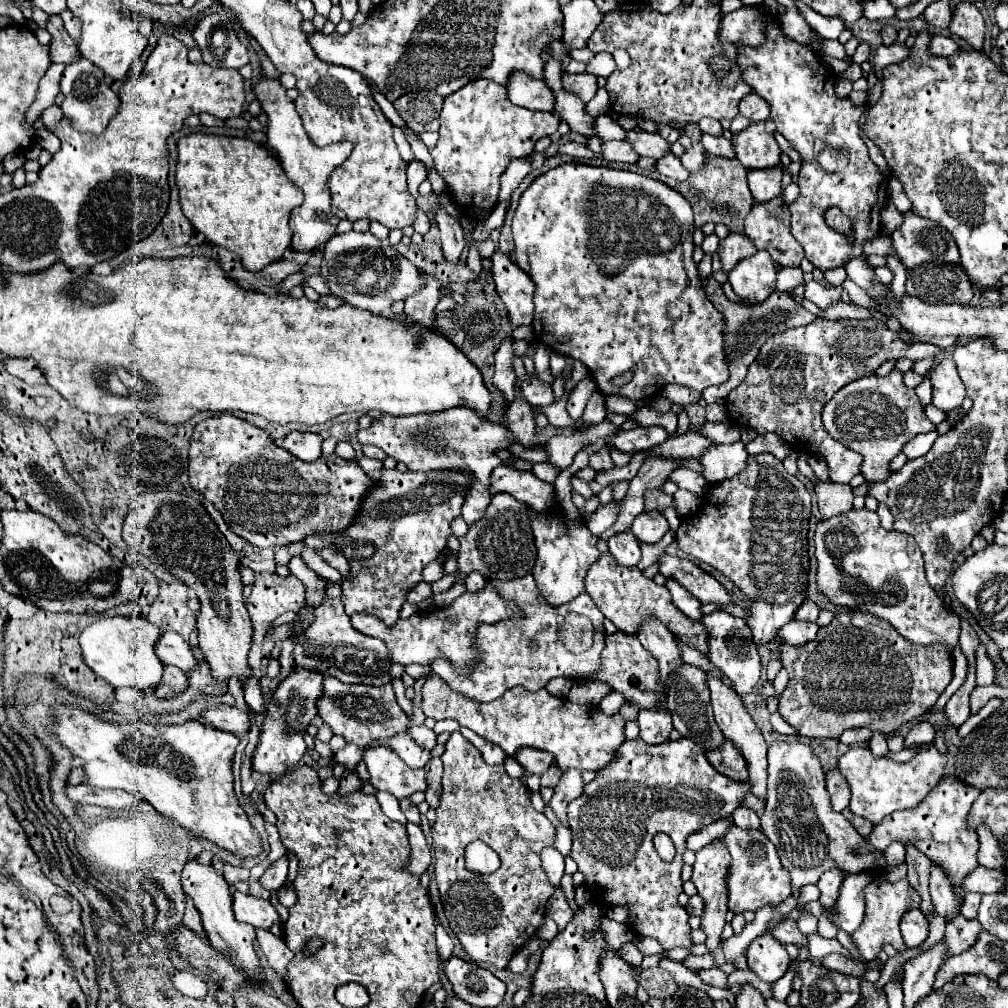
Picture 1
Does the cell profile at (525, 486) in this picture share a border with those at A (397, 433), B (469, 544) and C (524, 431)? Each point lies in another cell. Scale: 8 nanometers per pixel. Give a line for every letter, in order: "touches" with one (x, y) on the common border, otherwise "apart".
A: touches (491, 476)
B: touches (514, 498)
C: apart

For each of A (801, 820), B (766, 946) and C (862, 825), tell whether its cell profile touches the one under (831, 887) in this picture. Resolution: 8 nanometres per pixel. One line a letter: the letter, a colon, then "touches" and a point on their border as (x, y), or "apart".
A: touches (829, 869)
B: apart
C: apart

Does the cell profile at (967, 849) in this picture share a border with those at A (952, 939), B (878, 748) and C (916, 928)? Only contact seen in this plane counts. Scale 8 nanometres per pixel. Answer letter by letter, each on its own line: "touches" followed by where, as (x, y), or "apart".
A: apart
B: apart
C: apart

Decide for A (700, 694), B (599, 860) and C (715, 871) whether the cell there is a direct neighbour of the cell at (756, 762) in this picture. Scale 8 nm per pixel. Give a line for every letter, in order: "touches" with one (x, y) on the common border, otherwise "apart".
A: touches (712, 708)
B: touches (749, 784)
C: apart

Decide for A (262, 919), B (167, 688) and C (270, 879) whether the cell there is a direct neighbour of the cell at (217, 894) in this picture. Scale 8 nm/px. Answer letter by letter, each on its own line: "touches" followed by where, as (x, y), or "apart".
A: touches (236, 918)
B: apart
C: apart

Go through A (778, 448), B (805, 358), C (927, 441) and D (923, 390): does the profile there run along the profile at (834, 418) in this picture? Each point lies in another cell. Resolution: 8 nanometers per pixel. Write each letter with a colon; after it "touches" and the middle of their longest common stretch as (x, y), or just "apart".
A: apart
B: touches (834, 395)
C: touches (914, 437)
D: touches (918, 397)

